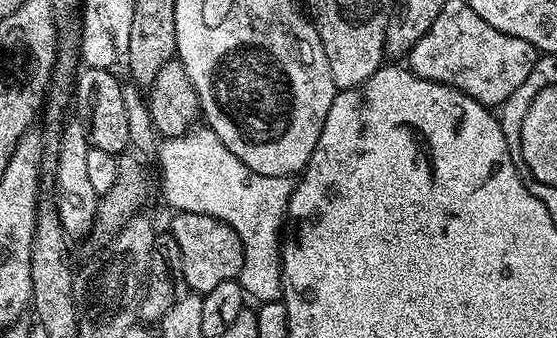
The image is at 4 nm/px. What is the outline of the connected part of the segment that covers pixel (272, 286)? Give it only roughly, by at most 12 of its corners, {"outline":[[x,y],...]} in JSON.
{"outline":[[208,127],[164,138],[170,210],[243,243],[240,282],[279,301],[293,177],[251,171]]}

